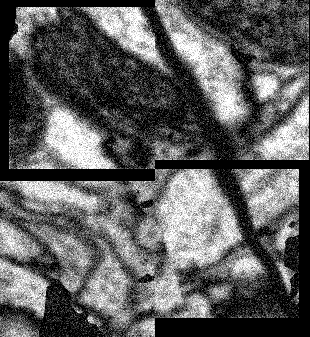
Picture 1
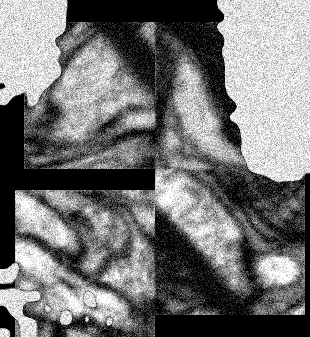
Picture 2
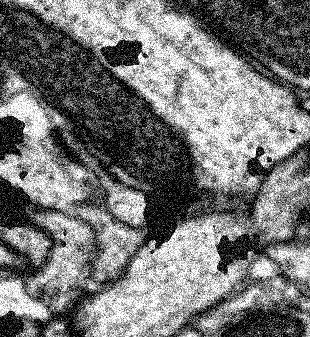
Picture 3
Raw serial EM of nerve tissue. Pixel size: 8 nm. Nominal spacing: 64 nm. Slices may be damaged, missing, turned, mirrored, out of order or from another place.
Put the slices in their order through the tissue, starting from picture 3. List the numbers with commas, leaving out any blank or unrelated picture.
3, 1, 2

